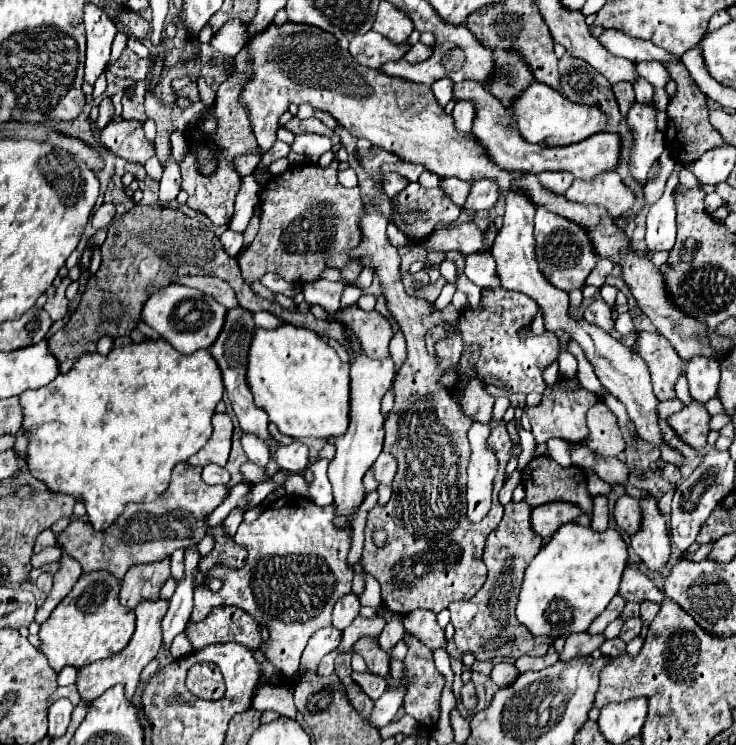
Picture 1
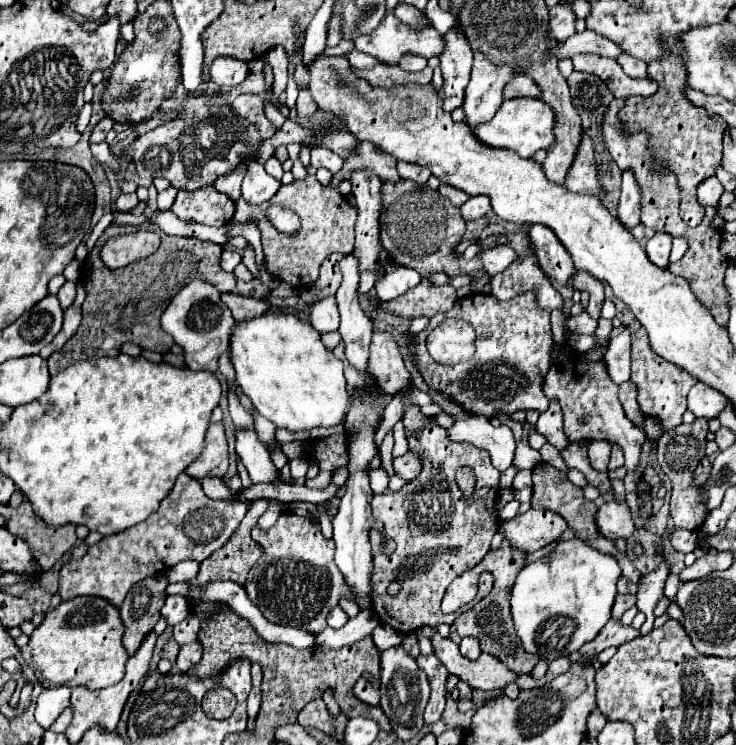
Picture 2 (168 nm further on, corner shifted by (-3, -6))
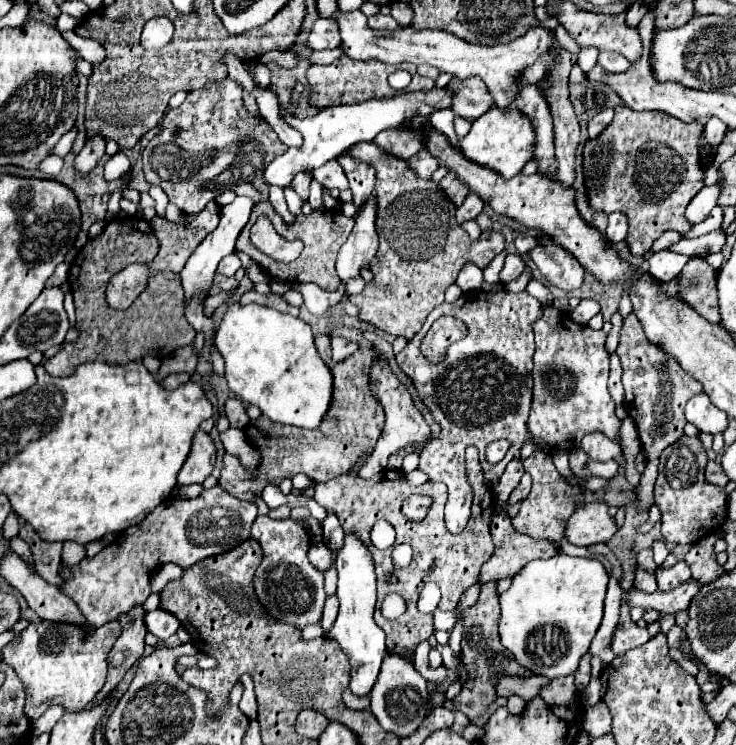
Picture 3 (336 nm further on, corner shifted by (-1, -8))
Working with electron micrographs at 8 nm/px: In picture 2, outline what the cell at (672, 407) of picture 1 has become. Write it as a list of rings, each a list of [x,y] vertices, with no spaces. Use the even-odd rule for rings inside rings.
[[[648,417],[648,419],[644,421],[644,429],[646,429],[646,435],[648,435],[650,439],[658,439],[658,437],[664,433],[660,421],[658,421],[658,419],[652,419],[652,417]]]

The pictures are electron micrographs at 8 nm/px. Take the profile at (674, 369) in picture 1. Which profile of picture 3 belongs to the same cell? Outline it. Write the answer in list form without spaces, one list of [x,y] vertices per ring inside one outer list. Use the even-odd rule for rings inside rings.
[[[634,311],[624,317],[622,329],[620,329],[620,345],[618,345],[618,357],[624,369],[622,383],[626,391],[624,407],[628,415],[634,419],[636,429],[640,433],[640,443],[642,451],[646,455],[646,467],[642,471],[642,479],[634,489],[634,505],[642,511],[648,511],[654,505],[654,481],[656,481],[656,471],[658,471],[658,461],[660,455],[666,447],[674,445],[682,435],[684,435],[684,405],[688,403],[690,397],[702,393],[702,385],[688,375],[678,359],[674,359],[670,353],[666,353],[662,347],[654,345],[648,341],[642,323],[634,315]]]

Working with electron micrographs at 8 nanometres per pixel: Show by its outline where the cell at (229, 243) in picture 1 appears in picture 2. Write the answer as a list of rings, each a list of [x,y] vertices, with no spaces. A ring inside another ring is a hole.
[[[230,249],[222,251],[222,261],[220,261],[220,265],[222,265],[222,269],[224,269],[224,271],[234,271],[234,267],[236,267],[240,261],[242,261],[240,253],[230,251]]]

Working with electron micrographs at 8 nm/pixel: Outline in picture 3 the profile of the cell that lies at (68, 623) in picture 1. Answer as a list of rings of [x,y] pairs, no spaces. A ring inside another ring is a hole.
[[[40,621],[36,625],[34,623],[28,625],[18,639],[12,639],[2,649],[2,661],[16,671],[18,679],[24,685],[26,717],[34,723],[52,705],[60,705],[68,711],[84,709],[96,697],[96,693],[102,689],[102,685],[106,681],[106,671],[108,671],[106,655],[112,649],[112,645],[116,643],[120,633],[122,633],[122,627],[118,621],[110,621],[104,627],[90,631],[90,639],[82,639],[82,631],[78,631],[78,627],[70,627],[68,623],[44,623],[44,621]]]

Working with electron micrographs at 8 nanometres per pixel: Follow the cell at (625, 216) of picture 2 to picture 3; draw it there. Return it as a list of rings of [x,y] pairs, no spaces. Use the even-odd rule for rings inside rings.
[[[612,213],[608,217],[606,241],[608,243],[620,243],[626,237],[626,231],[628,231],[628,219],[622,213]]]

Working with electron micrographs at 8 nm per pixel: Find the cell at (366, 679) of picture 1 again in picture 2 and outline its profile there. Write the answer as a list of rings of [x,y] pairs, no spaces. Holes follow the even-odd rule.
[[[360,677],[354,685],[354,693],[360,701],[368,703],[368,705],[378,705],[380,703],[380,689],[374,685],[368,685],[368,681],[364,677]]]

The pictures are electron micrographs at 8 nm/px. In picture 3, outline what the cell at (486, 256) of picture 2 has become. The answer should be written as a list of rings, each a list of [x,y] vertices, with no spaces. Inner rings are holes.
[[[508,253],[508,257],[506,257],[506,265],[504,265],[502,273],[500,273],[502,283],[506,285],[506,283],[510,283],[512,279],[518,279],[518,277],[524,273],[524,269],[526,269],[524,259],[522,259],[520,255],[510,255],[510,253]]]

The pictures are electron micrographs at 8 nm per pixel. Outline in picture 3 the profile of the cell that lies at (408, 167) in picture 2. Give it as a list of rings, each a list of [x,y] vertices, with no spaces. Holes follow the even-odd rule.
[[[422,149],[418,155],[414,155],[414,159],[408,161],[410,167],[414,167],[414,171],[418,171],[418,175],[422,175],[424,179],[430,179],[430,175],[440,167],[438,159],[428,151],[428,149]]]

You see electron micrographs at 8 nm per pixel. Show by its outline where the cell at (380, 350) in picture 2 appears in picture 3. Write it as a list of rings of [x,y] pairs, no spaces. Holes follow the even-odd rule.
[[[384,357],[374,365],[370,383],[372,383],[372,395],[378,397],[378,401],[382,403],[382,407],[386,411],[386,427],[384,427],[384,431],[382,431],[378,443],[376,443],[374,453],[366,459],[366,463],[358,471],[358,477],[362,477],[362,479],[370,479],[372,475],[384,471],[386,465],[388,465],[390,455],[398,453],[400,449],[404,449],[408,445],[416,445],[418,447],[416,453],[420,453],[426,447],[426,439],[430,437],[430,427],[426,425],[422,413],[414,407],[414,401],[412,401],[408,389],[396,379],[396,375],[392,373],[392,369],[390,369],[390,365],[386,363]]]

